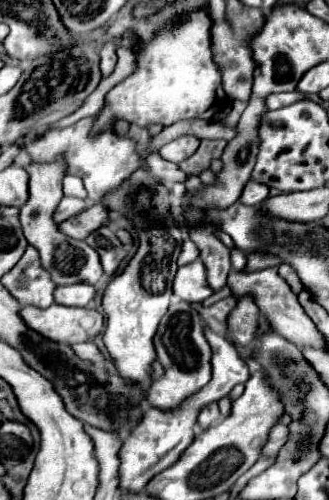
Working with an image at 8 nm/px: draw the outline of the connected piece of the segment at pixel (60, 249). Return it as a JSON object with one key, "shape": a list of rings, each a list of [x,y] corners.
{"shape":[[[54,161],[50,165],[34,165],[28,163],[26,167],[30,175],[30,199],[20,209],[20,225],[30,245],[34,245],[40,251],[42,267],[52,275],[52,281],[56,285],[72,285],[72,283],[88,283],[94,285],[102,277],[100,269],[100,255],[96,249],[92,249],[88,243],[70,239],[64,235],[54,223],[52,215],[64,197],[62,193],[62,179],[64,179],[64,165],[62,161]]]}

